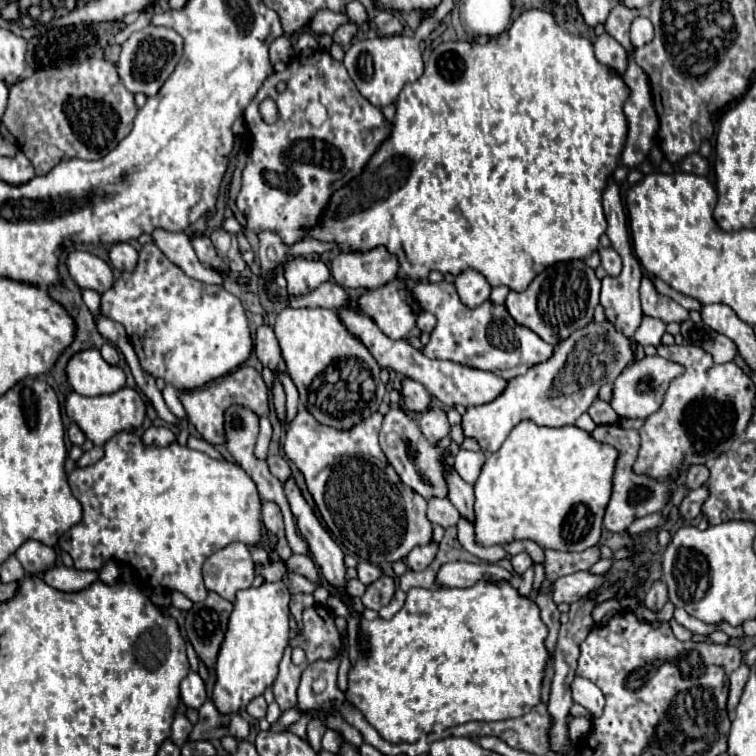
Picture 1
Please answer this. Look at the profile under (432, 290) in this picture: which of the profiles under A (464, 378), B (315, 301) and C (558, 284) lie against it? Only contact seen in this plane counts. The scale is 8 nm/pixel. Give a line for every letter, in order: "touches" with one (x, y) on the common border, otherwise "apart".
A: touches (459, 363)
B: apart
C: touches (527, 327)

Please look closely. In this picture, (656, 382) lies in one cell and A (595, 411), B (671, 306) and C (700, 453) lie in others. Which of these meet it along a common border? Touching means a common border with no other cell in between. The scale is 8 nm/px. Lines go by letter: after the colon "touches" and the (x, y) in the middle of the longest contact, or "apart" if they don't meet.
A: touches (614, 410)
B: apart
C: touches (670, 380)

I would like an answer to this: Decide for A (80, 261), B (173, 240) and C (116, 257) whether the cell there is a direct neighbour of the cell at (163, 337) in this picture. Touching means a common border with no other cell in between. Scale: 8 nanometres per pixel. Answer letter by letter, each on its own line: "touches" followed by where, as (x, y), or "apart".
A: touches (108, 288)
B: touches (182, 269)
C: touches (135, 265)

